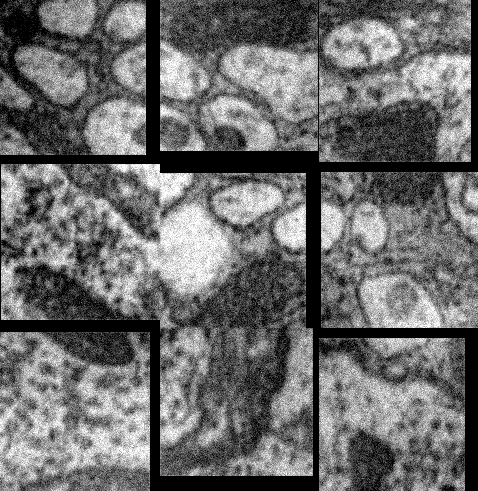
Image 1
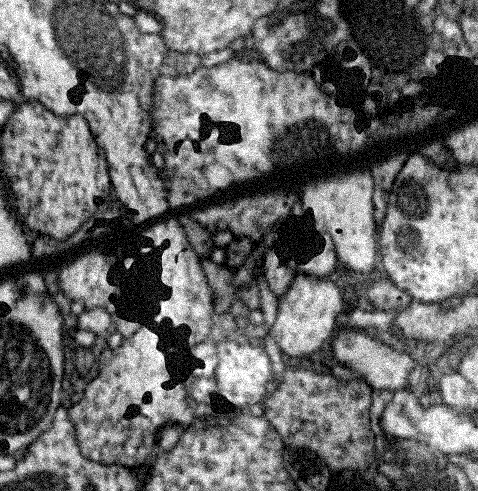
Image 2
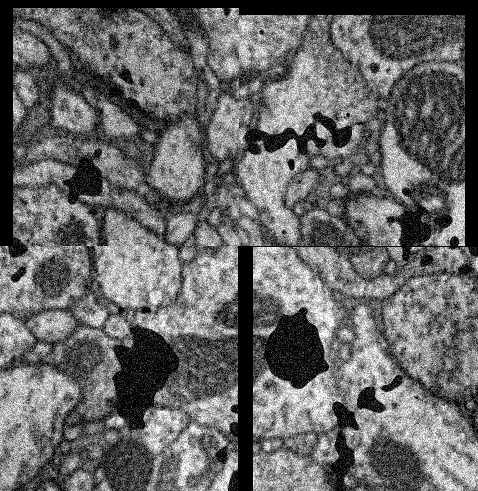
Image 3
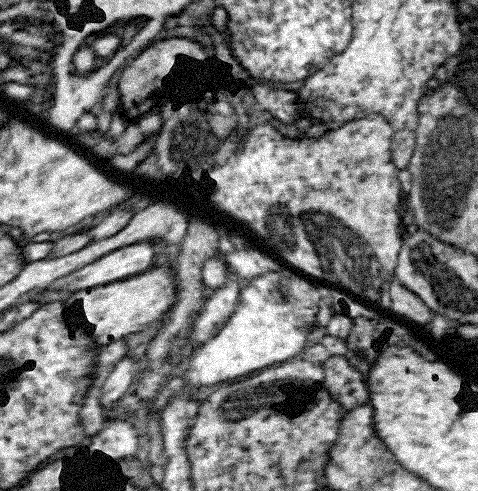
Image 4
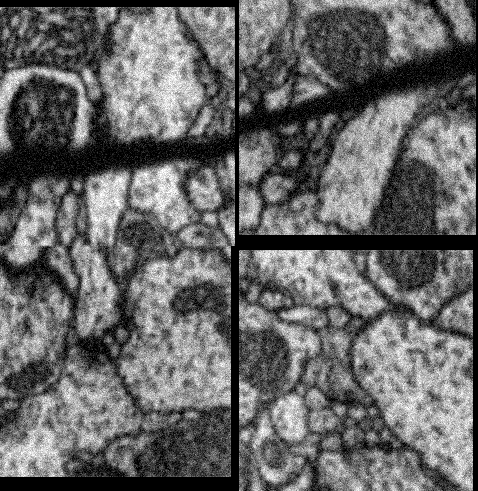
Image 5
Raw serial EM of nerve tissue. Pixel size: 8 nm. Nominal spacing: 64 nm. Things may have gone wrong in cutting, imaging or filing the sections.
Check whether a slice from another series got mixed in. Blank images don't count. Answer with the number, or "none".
1

